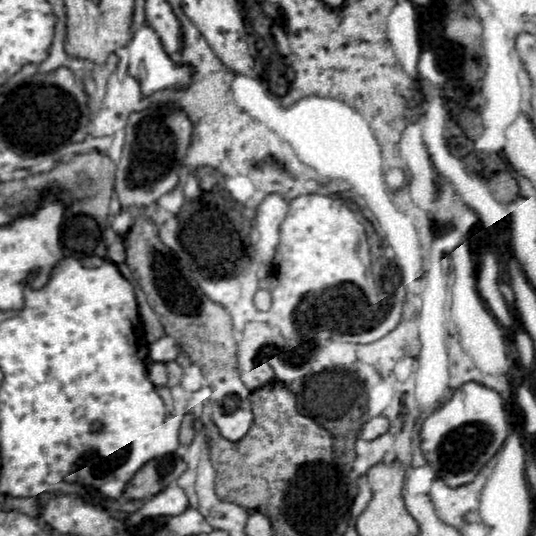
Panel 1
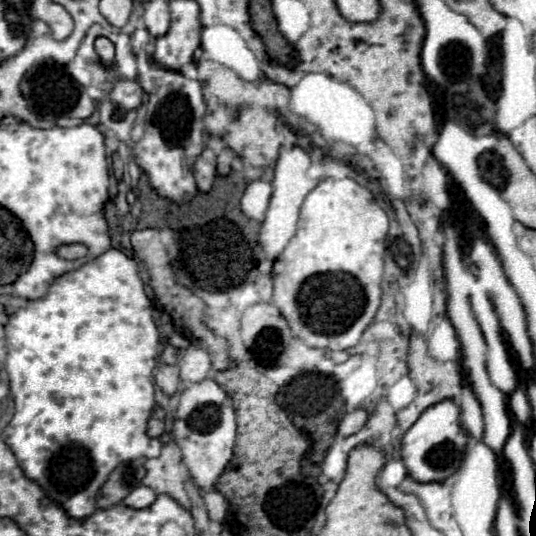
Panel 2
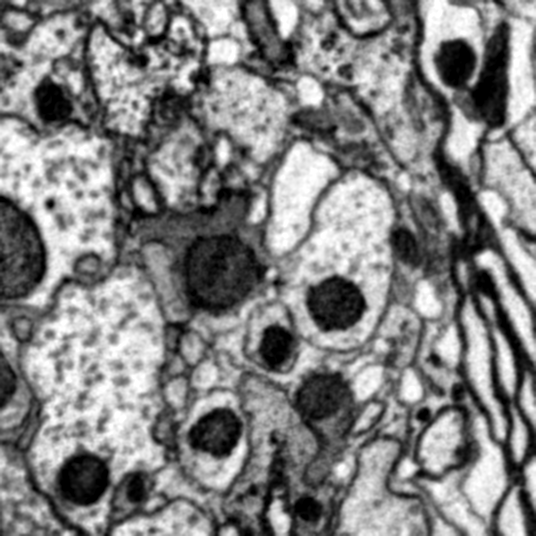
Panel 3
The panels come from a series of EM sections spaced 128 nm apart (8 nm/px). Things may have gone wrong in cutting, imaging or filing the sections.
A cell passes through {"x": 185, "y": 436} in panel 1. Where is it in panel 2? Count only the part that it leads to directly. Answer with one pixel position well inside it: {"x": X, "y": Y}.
{"x": 157, "y": 425}

